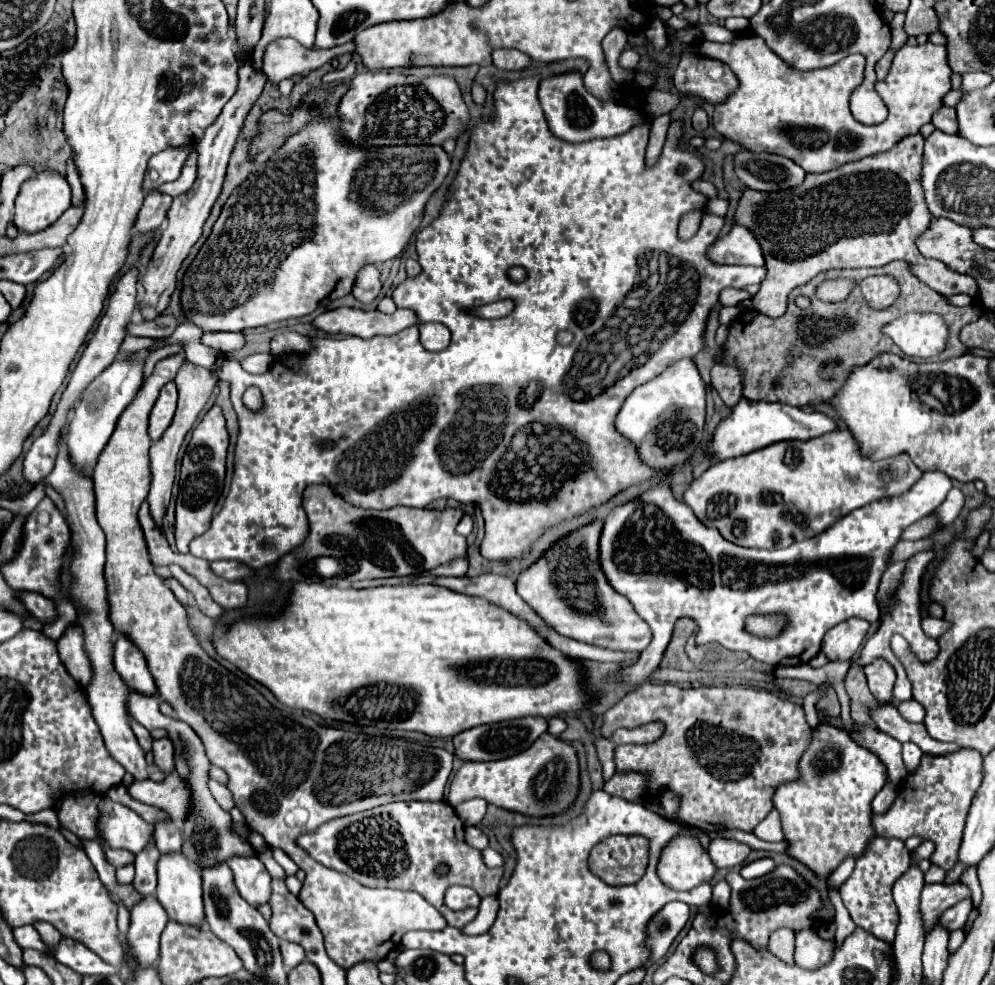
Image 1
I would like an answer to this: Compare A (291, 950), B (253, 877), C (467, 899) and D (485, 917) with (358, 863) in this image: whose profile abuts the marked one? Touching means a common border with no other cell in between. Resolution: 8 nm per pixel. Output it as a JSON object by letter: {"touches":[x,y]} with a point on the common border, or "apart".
{"A":"apart","B":"apart","C":{"touches":[463,908]},"D":{"touches":[471,920]}}

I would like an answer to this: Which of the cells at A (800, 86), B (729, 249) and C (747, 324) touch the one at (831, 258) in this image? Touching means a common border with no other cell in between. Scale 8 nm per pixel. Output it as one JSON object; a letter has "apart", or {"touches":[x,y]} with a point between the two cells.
{"A":{"touches":[863,157]},"B":{"touches":[755,239]},"C":{"touches":[818,274]}}

